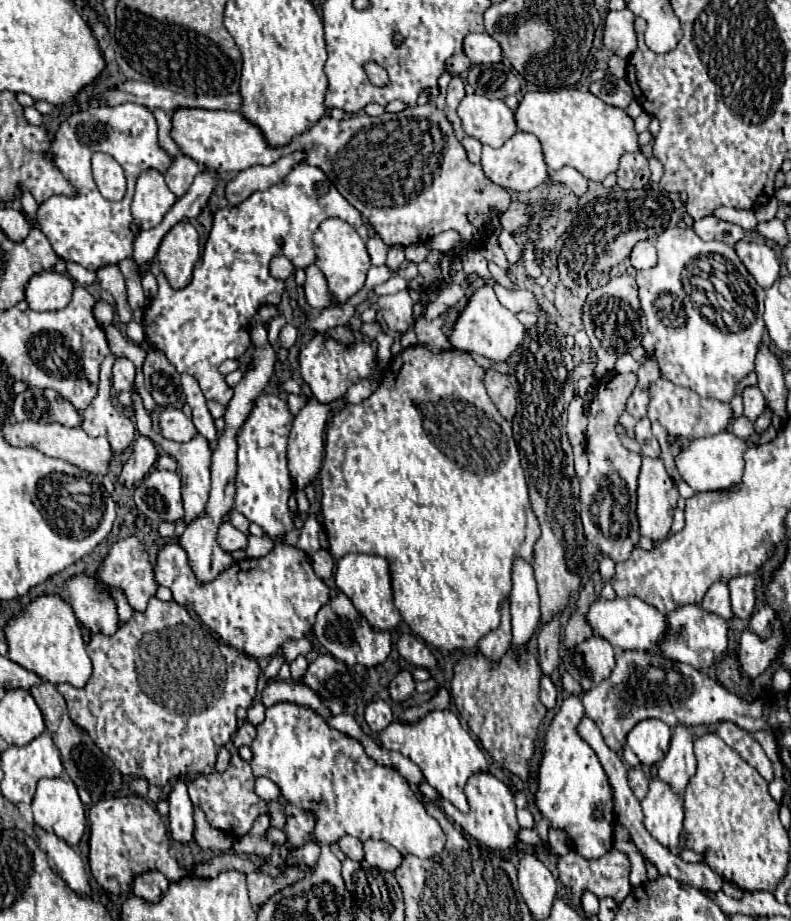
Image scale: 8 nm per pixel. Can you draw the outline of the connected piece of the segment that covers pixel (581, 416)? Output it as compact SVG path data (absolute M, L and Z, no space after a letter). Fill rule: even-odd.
M576 396L568 406L568 424L566 424L568 438L570 438L572 446L584 442L586 422L588 422L588 416L586 416L586 410L584 410L584 400L580 396Z

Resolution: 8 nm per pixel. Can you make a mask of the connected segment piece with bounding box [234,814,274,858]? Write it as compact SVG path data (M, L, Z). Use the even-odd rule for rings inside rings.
M258 816L254 828L242 836L242 840L234 840L236 854L256 854L260 858L268 858L272 852L272 842L266 838L270 830L270 816Z

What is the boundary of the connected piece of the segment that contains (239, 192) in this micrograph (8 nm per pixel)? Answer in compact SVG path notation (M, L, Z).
M302 152L288 154L280 158L278 162L270 166L250 166L242 170L236 178L232 178L226 186L226 200L230 206L238 206L244 202L252 192L256 190L266 190L270 184L278 184L294 166L298 166L304 160Z

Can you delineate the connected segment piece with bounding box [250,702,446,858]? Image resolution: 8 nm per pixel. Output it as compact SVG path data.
M274 704L266 708L266 718L258 728L256 740L252 742L250 750L254 754L252 758L252 770L254 776L266 776L272 782L276 782L282 790L282 796L296 804L304 812L316 814L316 828L314 836L318 842L334 844L342 836L354 836L364 840L384 840L392 844L400 854L414 854L418 858L432 858L438 852L442 852L446 836L440 828L440 824L428 816L424 804L410 792L408 782L394 770L378 766L372 758L364 754L364 748L360 742L352 740L350 736L330 728L324 718L320 718L316 712L308 708L300 708L296 704Z

